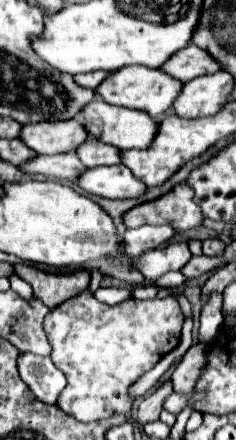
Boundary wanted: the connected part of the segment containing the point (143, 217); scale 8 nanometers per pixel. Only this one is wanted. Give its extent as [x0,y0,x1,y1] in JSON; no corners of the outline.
[125,184,203,232]

